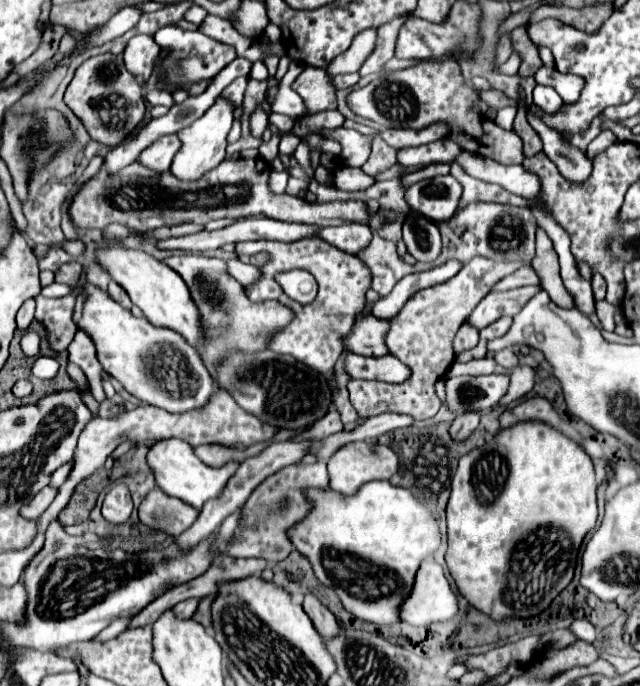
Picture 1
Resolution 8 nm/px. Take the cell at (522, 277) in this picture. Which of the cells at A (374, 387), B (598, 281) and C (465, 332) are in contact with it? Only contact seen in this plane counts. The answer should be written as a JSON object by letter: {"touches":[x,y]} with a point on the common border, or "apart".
{"A":{"touches":[508,275]},"B":"apart","C":"apart"}

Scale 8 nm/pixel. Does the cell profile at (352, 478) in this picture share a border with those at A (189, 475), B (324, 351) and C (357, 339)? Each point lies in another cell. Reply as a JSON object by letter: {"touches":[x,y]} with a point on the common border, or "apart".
{"A":"apart","B":"apart","C":"apart"}

